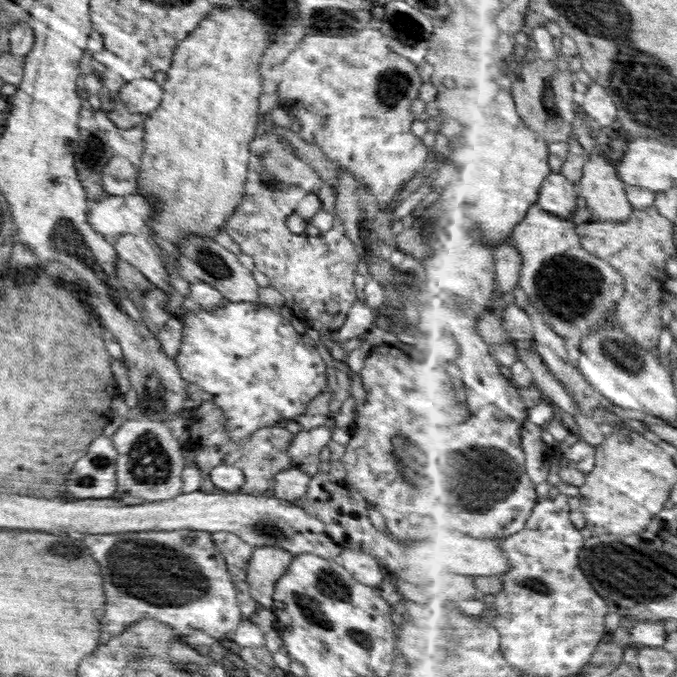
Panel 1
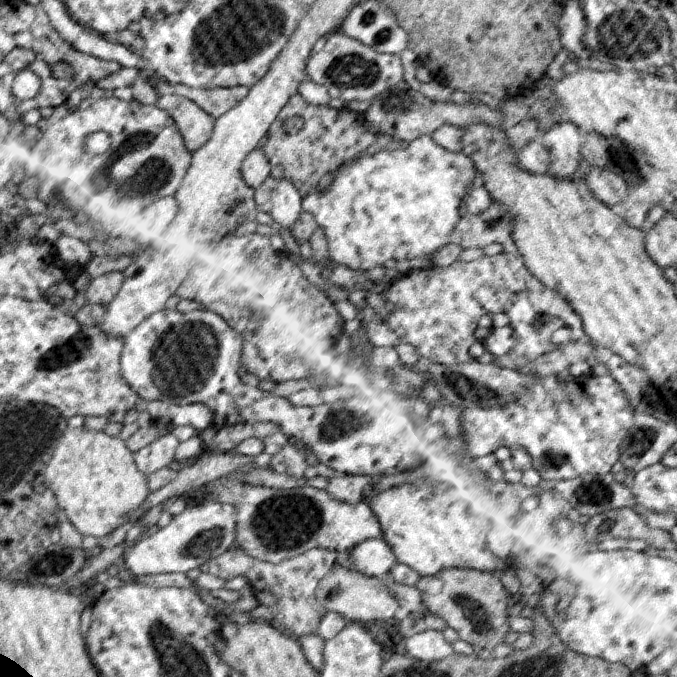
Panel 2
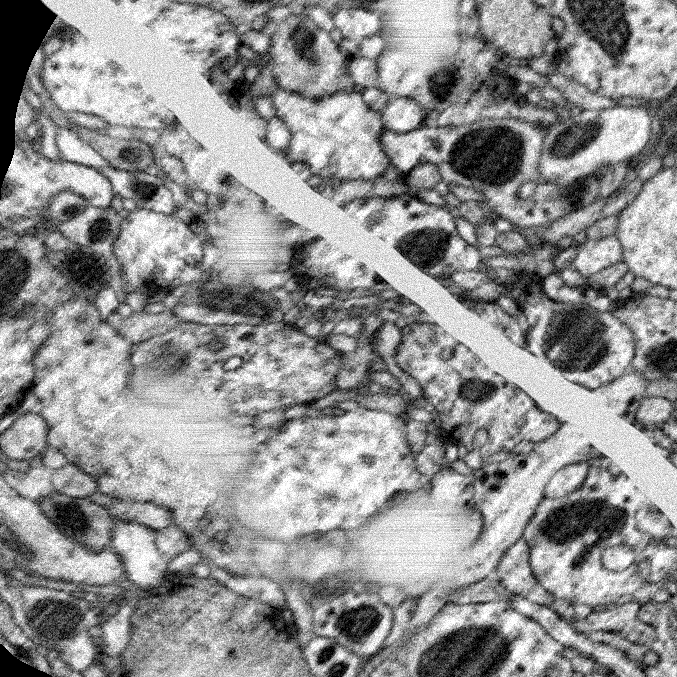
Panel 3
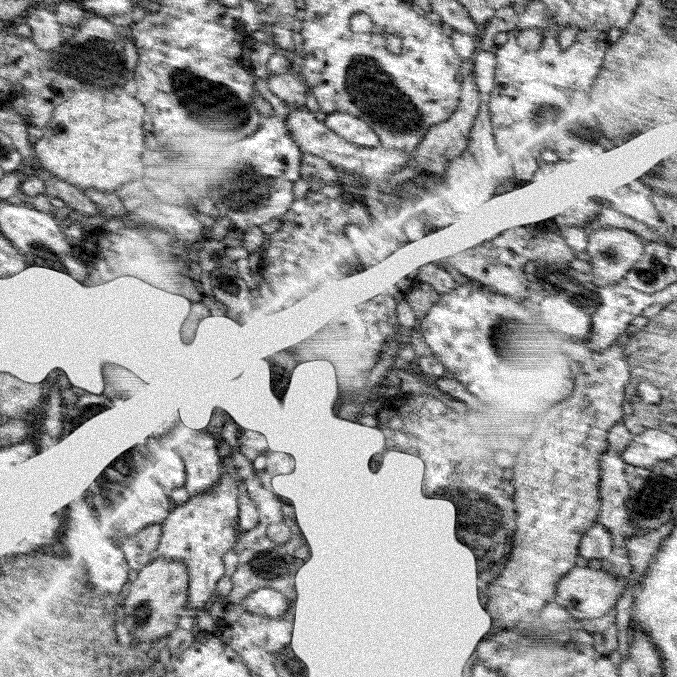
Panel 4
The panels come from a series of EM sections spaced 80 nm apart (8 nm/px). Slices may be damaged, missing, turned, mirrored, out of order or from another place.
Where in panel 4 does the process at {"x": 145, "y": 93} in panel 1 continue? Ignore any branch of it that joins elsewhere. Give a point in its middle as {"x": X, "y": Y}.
{"x": 587, "y": 593}

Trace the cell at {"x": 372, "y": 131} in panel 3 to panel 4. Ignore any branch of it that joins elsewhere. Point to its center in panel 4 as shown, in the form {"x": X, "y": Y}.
{"x": 201, "y": 530}

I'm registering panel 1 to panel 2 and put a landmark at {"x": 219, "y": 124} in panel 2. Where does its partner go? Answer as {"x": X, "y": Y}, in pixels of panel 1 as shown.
{"x": 258, "y": 539}

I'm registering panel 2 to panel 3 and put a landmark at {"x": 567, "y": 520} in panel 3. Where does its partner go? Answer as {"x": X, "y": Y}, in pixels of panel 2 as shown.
{"x": 149, "y": 179}

